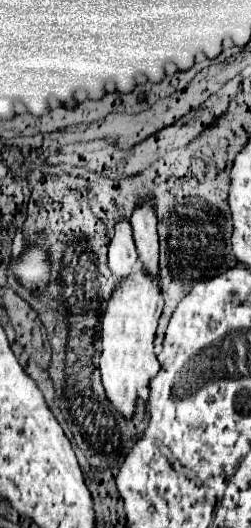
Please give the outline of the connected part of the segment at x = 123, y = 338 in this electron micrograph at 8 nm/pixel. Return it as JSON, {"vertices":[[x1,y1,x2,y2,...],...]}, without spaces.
{"vertices":[[141,267,133,271,123,281,115,283,115,289,107,301,101,317,101,377,113,407,127,419,131,419,137,401,137,385,147,385,159,371,159,361,153,353,153,339,157,331,157,321,163,309,161,289]]}

